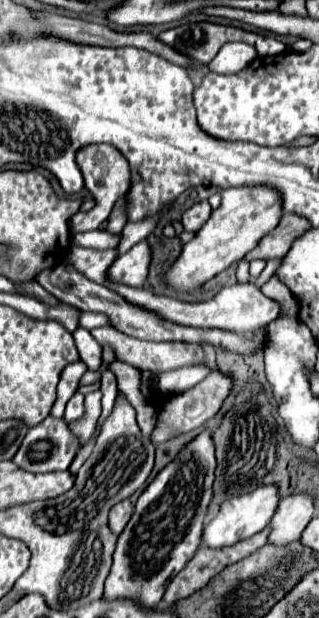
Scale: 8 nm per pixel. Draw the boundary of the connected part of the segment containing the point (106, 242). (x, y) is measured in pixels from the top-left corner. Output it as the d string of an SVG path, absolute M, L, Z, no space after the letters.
M94 230L94 232L84 232L84 234L72 234L72 244L84 246L84 248L98 248L98 250L106 250L106 248L114 248L118 246L120 236L112 236L106 230Z

